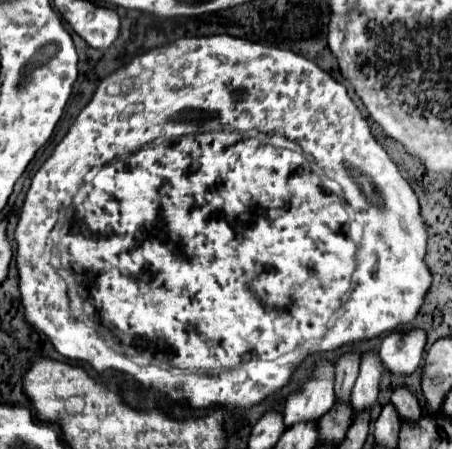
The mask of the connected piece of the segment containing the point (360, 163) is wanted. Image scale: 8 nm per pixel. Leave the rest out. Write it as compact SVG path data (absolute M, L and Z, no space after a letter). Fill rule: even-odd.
M230 35L186 37L166 47L152 49L132 59L124 69L118 69L116 73L108 75L98 85L92 101L80 111L68 135L56 145L52 157L38 169L38 173L32 179L32 185L28 189L24 207L20 211L20 221L16 227L20 299L24 305L26 321L36 331L46 333L46 337L52 341L52 345L56 347L60 355L68 359L76 359L76 361L88 361L98 373L122 371L126 375L132 375L142 387L164 393L174 403L190 403L192 407L228 405L230 409L238 409L238 411L246 409L264 397L276 397L282 391L282 387L290 381L292 371L296 371L309 354L321 354L338 349L342 345L358 343L362 339L380 337L384 331L400 331L416 317L424 301L424 295L430 287L430 271L424 263L426 229L420 217L418 197L412 191L414 188L412 183L407 180L412 179L414 175L420 175L417 173L419 165L423 167L418 157L410 155L400 141L388 137L382 131L382 127L370 117L364 103L362 107L354 105L344 85L334 81L326 71L322 71L316 63L304 59L302 55L296 55L288 49L250 43L246 39L236 39ZM254 129L272 129L290 139L290 146L278 149L274 145L258 141L256 137L248 137L248 131L254 131ZM184 133L202 133L202 135L196 135L202 139L192 139L192 137L180 139ZM172 139L178 139L178 141L170 145L156 145L156 143L164 143ZM122 153L132 153L132 155L126 161L114 159L116 155L122 155ZM96 163L108 163L108 167L102 167L92 183L86 183L82 187L73 185L84 183L84 179L90 179ZM69 272L70 277L76 274L82 278L82 282L90 291L90 299L86 301L86 305L94 305L98 309L100 321L120 339L120 343L126 347L130 355L144 353L144 349L148 349L152 357L162 359L162 363L170 363L180 369L164 371L162 367L156 367L156 365L152 365L152 369L144 369L132 363L128 355L122 355L114 347L110 347L98 329L88 327L82 319L78 319L72 313L70 299L68 299L68 285L66 285Z

